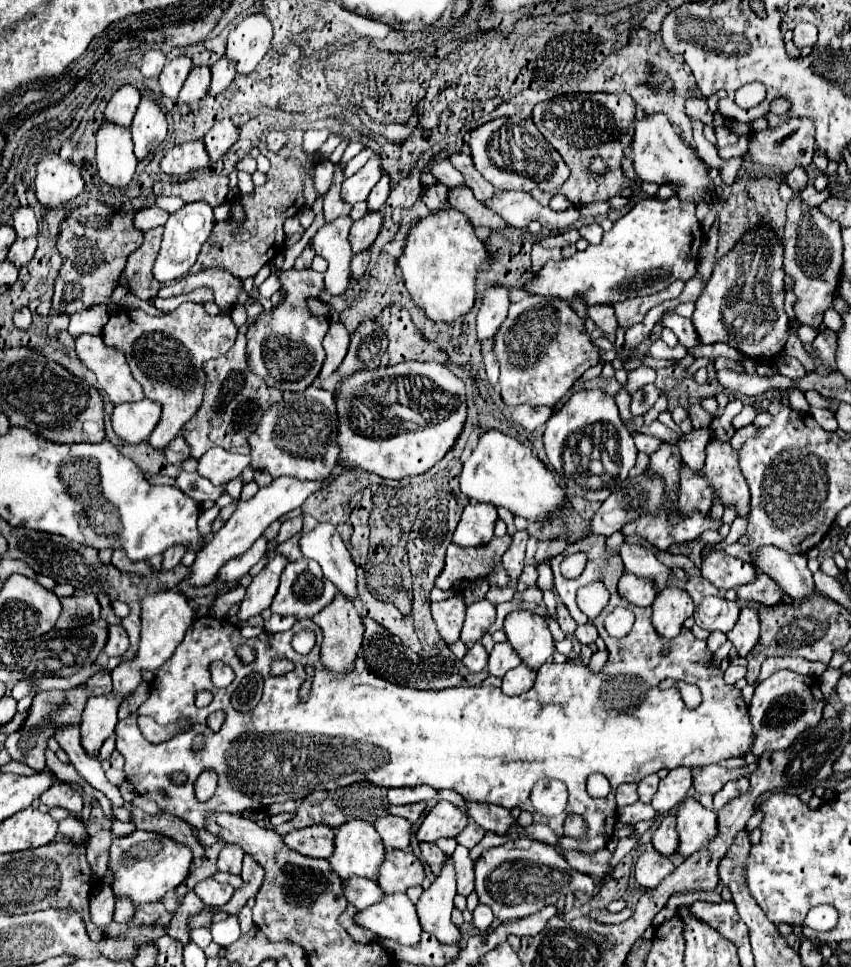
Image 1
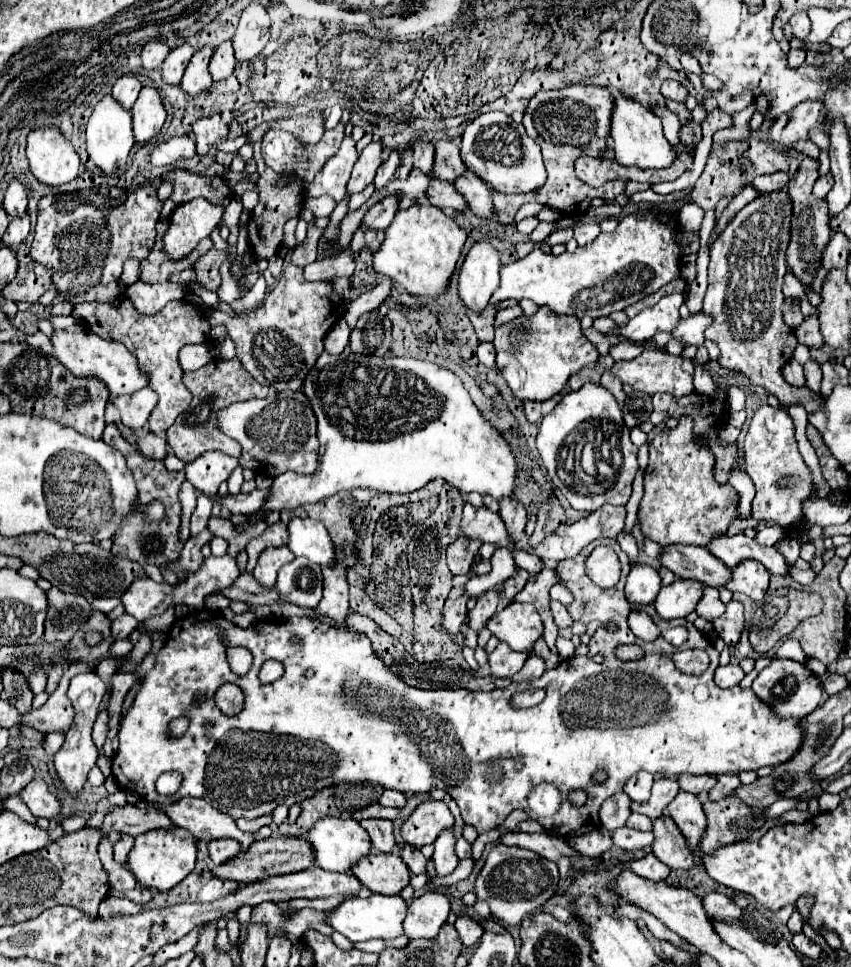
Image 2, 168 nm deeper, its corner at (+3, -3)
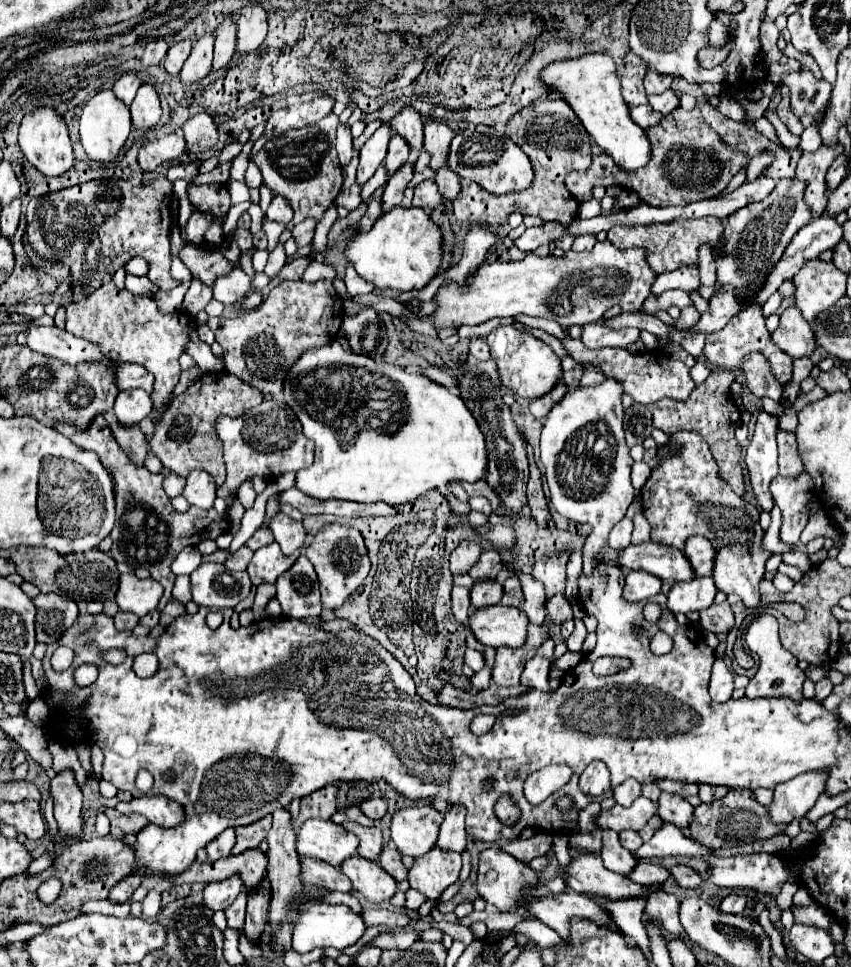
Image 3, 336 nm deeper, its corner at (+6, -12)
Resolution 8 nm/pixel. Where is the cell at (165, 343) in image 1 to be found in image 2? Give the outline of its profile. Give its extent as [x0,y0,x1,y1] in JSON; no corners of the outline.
[71,296,211,432]

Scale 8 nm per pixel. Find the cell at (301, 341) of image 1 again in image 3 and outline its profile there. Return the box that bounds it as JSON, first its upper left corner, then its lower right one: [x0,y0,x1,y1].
[208,281,342,395]

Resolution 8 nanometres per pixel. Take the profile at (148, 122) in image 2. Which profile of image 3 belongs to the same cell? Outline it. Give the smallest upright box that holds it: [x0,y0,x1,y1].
[130,83,162,131]

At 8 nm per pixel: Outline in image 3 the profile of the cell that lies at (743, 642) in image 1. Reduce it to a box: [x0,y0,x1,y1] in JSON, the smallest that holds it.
[700,601,734,633]

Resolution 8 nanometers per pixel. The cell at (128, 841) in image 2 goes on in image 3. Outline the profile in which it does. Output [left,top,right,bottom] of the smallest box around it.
[108,873,140,903]

